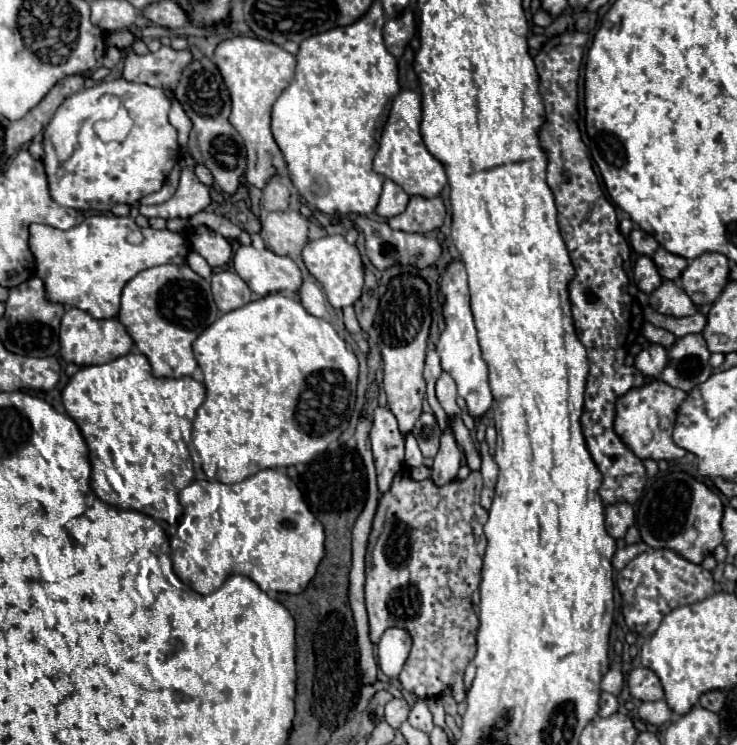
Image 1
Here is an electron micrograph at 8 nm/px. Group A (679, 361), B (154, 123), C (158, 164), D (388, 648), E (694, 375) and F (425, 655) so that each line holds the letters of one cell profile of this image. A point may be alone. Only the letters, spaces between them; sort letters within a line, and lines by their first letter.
A E
B C
D
F

